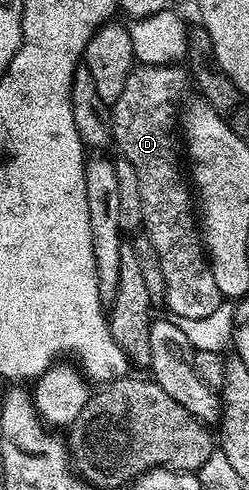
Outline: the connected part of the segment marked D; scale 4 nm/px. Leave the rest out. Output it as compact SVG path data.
M177 64L172 65L138 65L130 70L128 79L124 83L124 91L120 91L120 99L112 107L110 128L112 141L118 145L118 153L132 167L136 167L136 179L140 182L140 207L144 207L142 229L148 239L152 241L159 256L160 267L164 273L164 287L166 288L165 308L170 308L173 316L184 316L187 319L208 318L216 307L224 300L220 287L216 287L216 279L212 279L210 263L202 247L199 226L196 224L196 205L192 200L191 190L188 188L184 169L178 166L180 145L174 142L176 137L176 113L174 104L182 97L186 85L188 89L188 73L185 68Z

